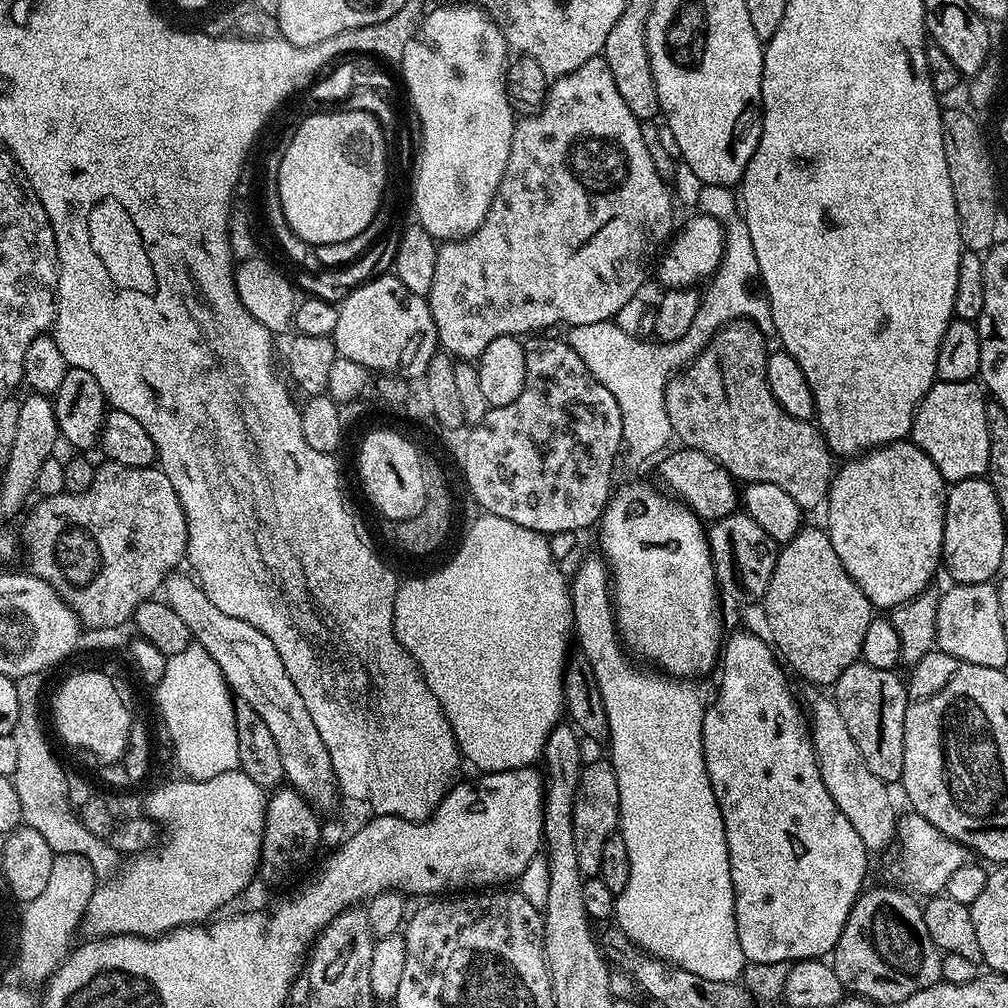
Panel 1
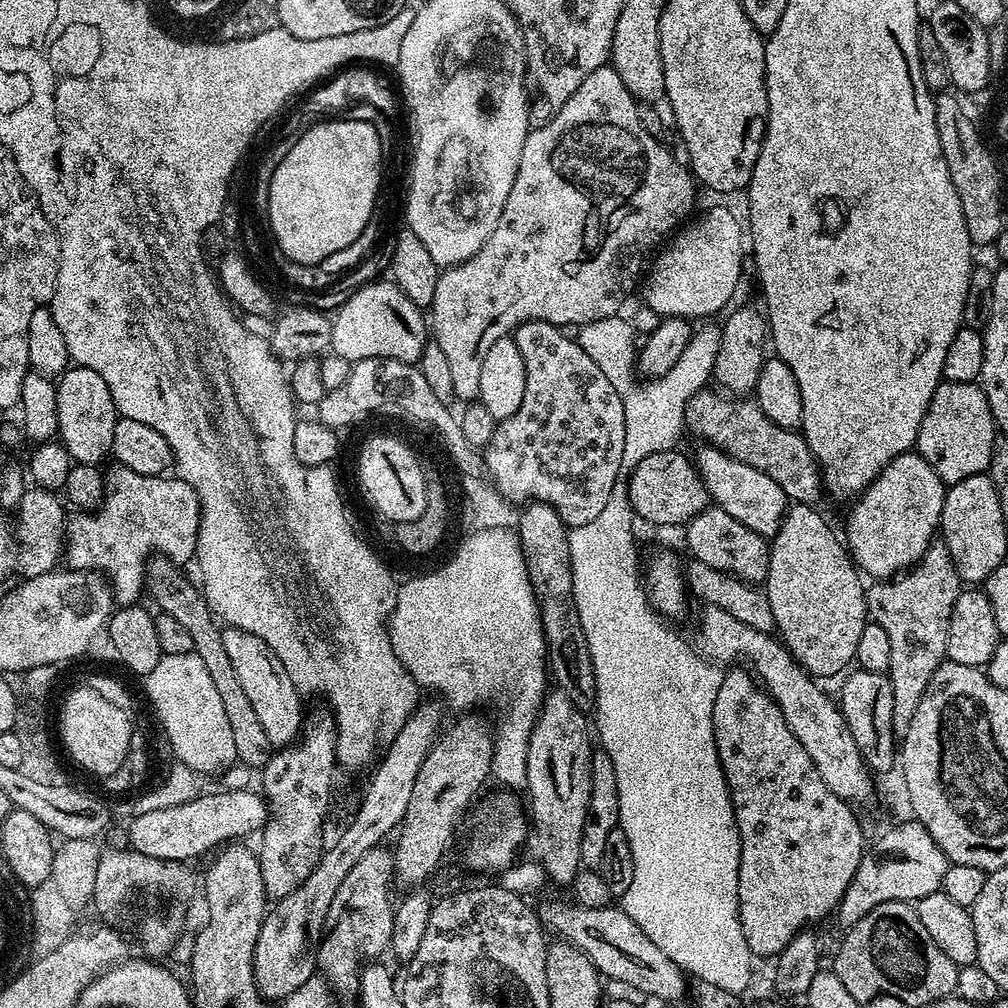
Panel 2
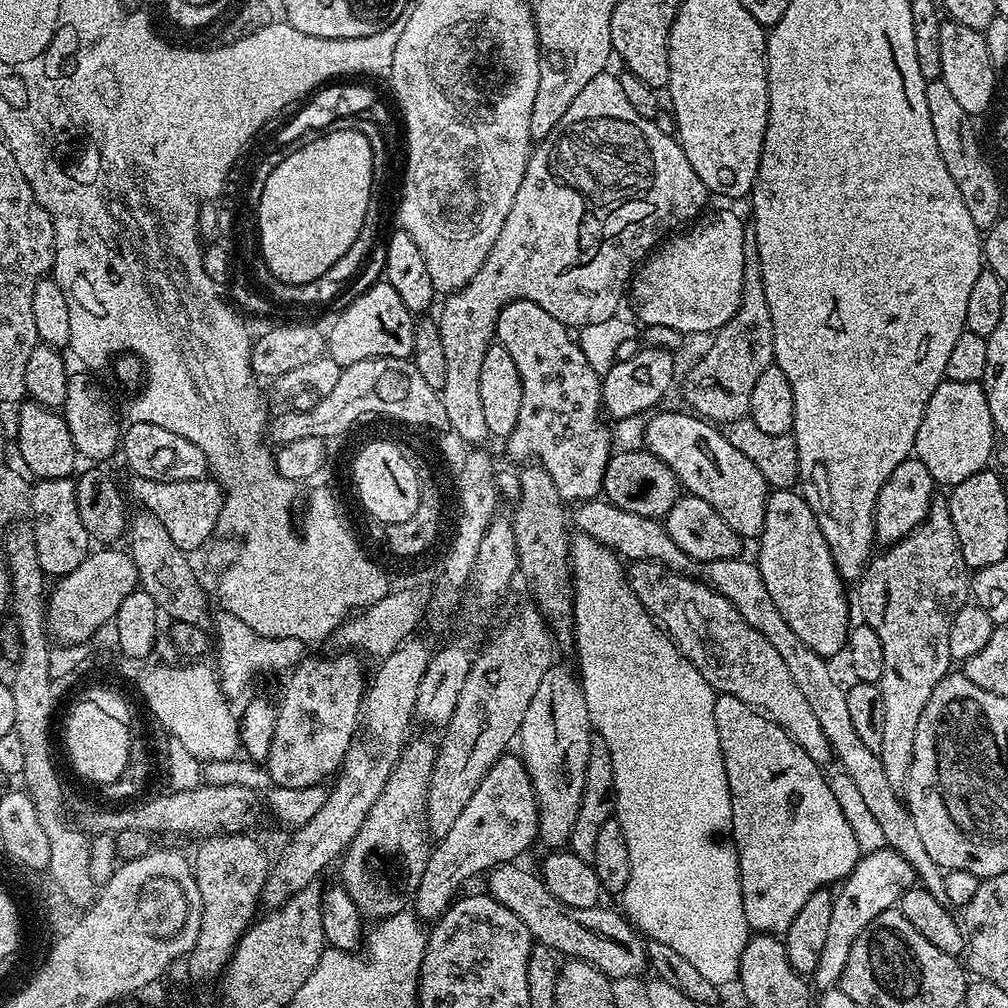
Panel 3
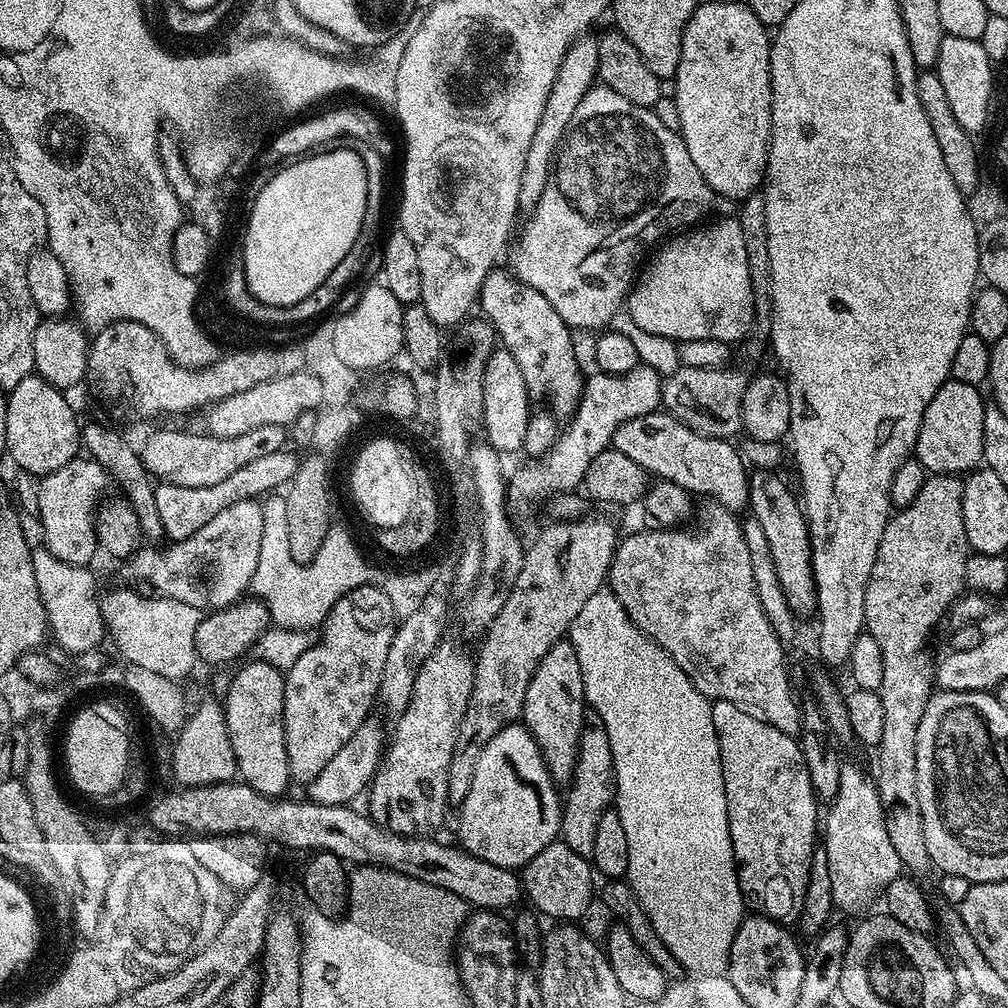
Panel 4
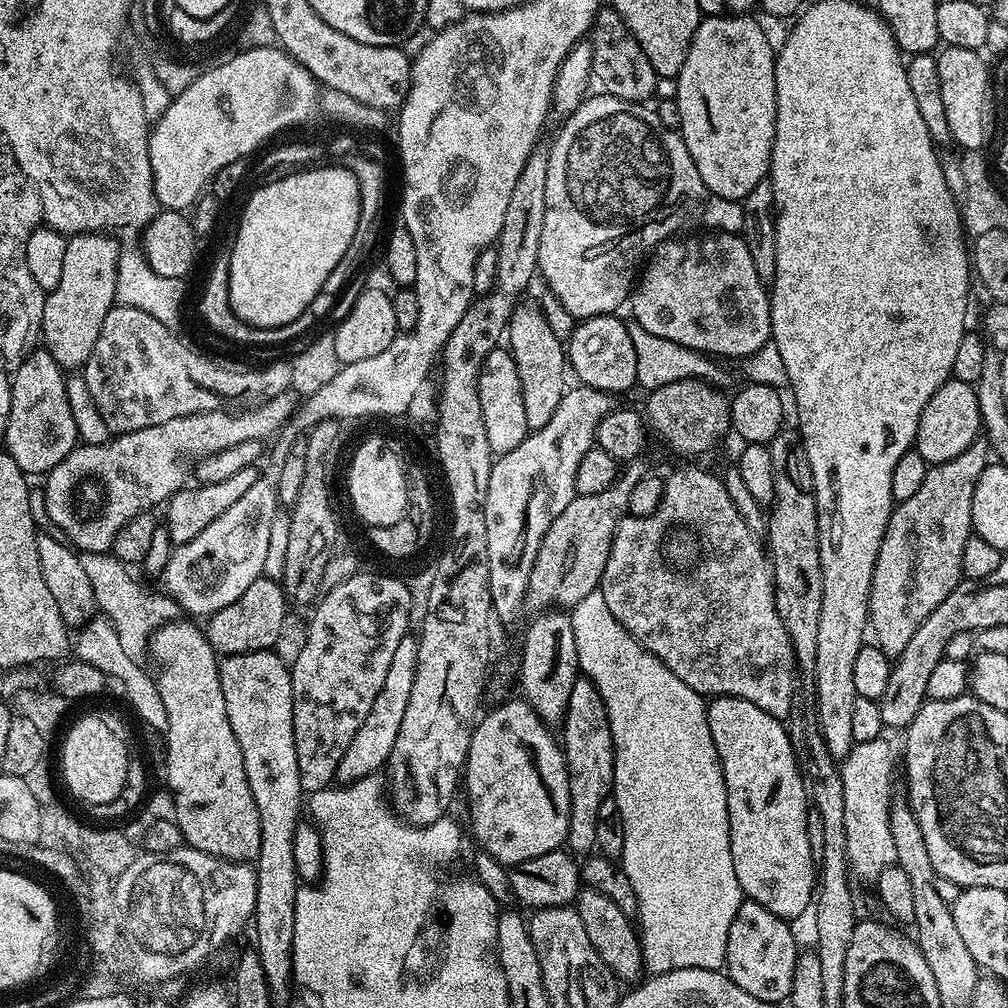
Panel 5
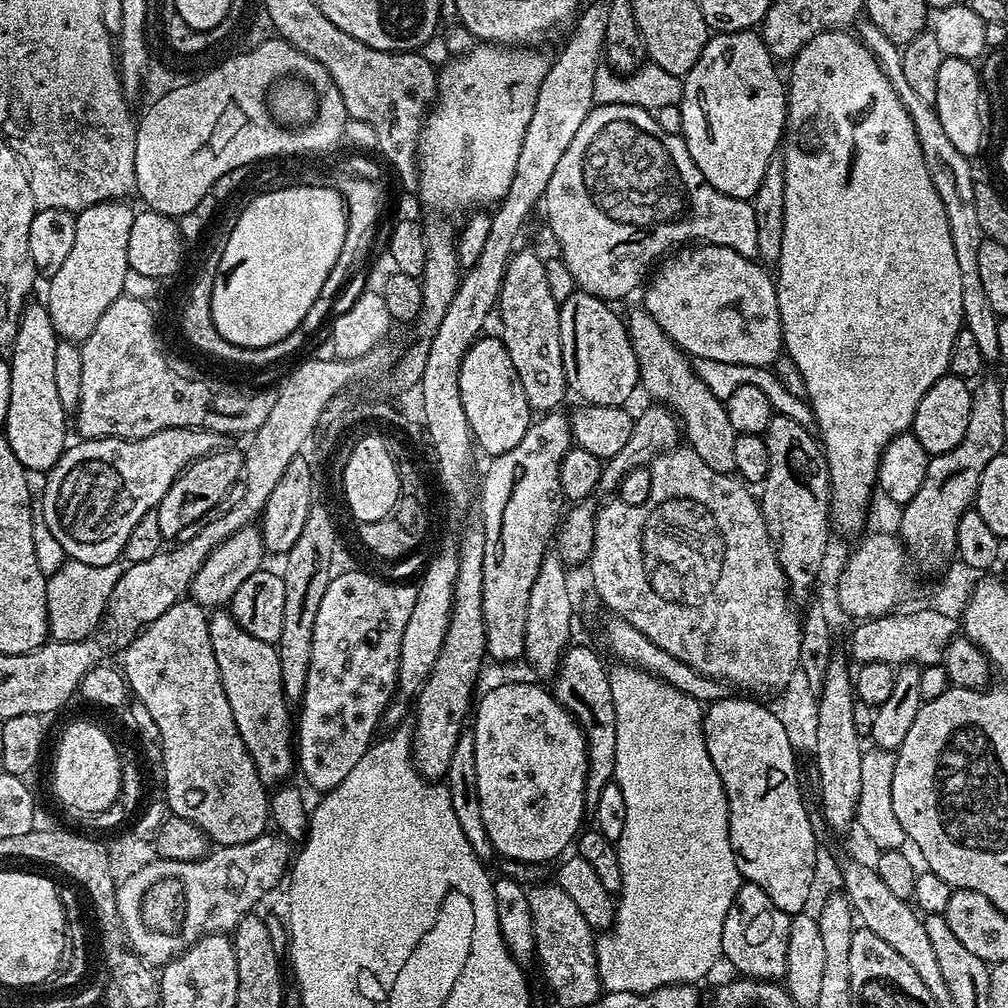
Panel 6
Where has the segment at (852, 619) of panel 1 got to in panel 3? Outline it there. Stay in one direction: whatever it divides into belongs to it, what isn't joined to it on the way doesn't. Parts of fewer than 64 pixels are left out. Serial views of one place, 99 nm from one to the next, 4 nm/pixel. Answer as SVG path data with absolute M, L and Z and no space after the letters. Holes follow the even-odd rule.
M778 488L769 491L766 522L758 537L760 553L754 556L762 582L774 598L774 606L782 610L790 630L814 650L814 654L833 658L845 651L848 643L848 600L844 597L846 581L838 574L830 546L818 530L818 518L799 491Z

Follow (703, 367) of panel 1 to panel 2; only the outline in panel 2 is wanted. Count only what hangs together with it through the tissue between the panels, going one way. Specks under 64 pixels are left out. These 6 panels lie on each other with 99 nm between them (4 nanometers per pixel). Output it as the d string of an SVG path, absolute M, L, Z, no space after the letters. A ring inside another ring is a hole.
M705 390L694 394L694 398L690 398L688 409L684 415L687 431L693 432L696 436L701 436L699 439L703 443L713 444L714 447L722 450L730 458L734 458L738 462L746 462L746 466L754 466L754 470L762 470L762 474L770 474L770 478L774 478L774 482L778 482L778 486L782 486L782 490L788 496L789 501L797 504L815 505L816 499L822 496L822 481L820 470L816 467L814 454L808 443L804 441L803 435L799 431L783 428L774 422L770 422L770 418L766 418L766 414L762 414L762 410L756 405L755 399L733 398L723 391L715 391Z

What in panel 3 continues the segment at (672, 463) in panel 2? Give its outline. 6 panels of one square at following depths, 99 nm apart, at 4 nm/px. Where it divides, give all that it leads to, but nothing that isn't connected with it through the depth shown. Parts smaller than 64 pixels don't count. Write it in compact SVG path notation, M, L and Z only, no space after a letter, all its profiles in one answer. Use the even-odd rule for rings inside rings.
M617 451L608 460L603 495L606 500L631 514L640 514L655 518L667 516L676 500L682 495L680 481L676 479L674 470L657 458L653 452Z

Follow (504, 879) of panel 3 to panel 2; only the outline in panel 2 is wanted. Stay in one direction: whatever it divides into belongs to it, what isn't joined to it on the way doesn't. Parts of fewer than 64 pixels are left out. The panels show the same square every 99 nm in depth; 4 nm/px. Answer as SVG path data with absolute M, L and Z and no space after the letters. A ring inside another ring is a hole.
M548 900L544 905L539 905L540 923L553 937L566 940L582 950L582 954L594 962L601 977L608 979L609 976L610 979L641 992L640 996L644 998L653 996L667 1002L680 1000L683 996L685 999L690 988L685 972L670 962L670 958L666 958L666 954L662 954L662 950L658 950L658 946L646 938L646 934L642 934L638 922L626 915L623 907L581 908L569 904L564 900Z

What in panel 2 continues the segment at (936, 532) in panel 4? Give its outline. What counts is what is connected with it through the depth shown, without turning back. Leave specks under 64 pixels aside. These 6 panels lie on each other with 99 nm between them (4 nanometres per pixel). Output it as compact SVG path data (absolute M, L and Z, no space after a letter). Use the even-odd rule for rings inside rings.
M933 542L924 557L908 571L873 583L867 589L869 621L882 626L890 641L890 666L886 675L894 694L897 737L902 738L910 730L914 710L918 710L918 702L922 702L934 670L938 670L948 655L950 614L961 591L960 575L943 542Z

